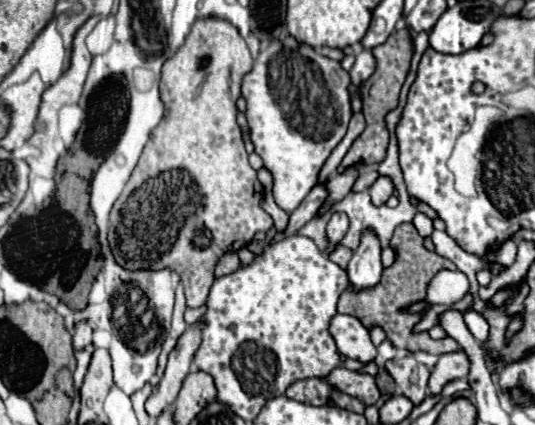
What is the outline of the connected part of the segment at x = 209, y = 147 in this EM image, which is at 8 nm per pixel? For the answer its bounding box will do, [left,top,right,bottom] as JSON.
[108,17,272,307]

